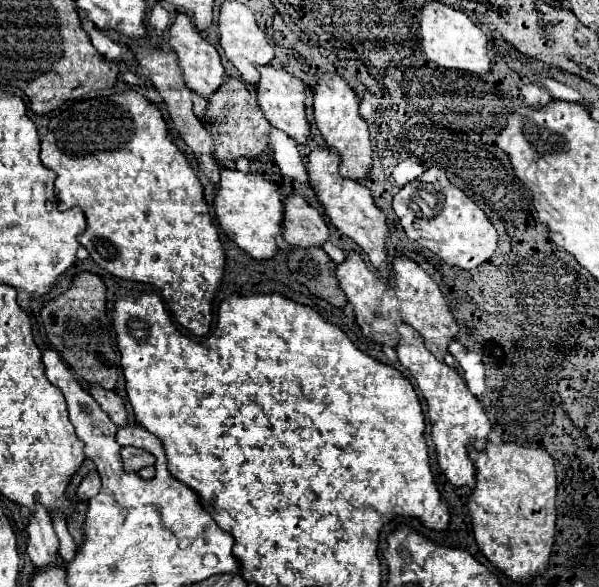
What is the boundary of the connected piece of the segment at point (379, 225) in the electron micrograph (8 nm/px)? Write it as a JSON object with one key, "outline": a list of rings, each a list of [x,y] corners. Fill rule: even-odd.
{"outline":[[[313,146],[313,150],[307,156],[307,176],[309,176],[309,186],[315,190],[317,200],[325,208],[325,214],[329,216],[331,224],[341,230],[345,236],[355,240],[359,248],[369,256],[371,264],[381,272],[381,276],[389,276],[387,272],[387,262],[385,262],[385,236],[387,236],[387,224],[385,224],[385,214],[375,206],[371,192],[367,186],[361,182],[355,182],[351,178],[339,176],[339,156],[337,150],[333,148],[321,148]]]}

